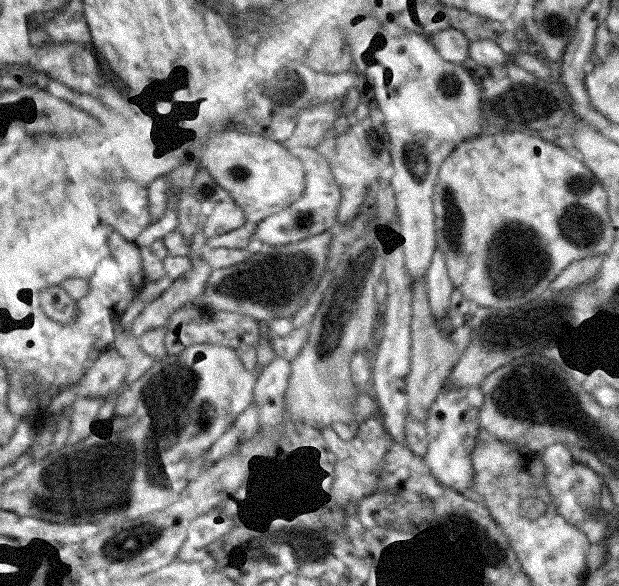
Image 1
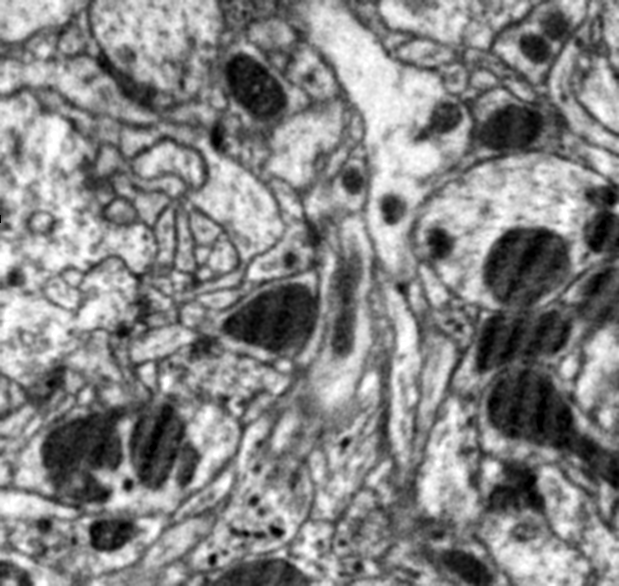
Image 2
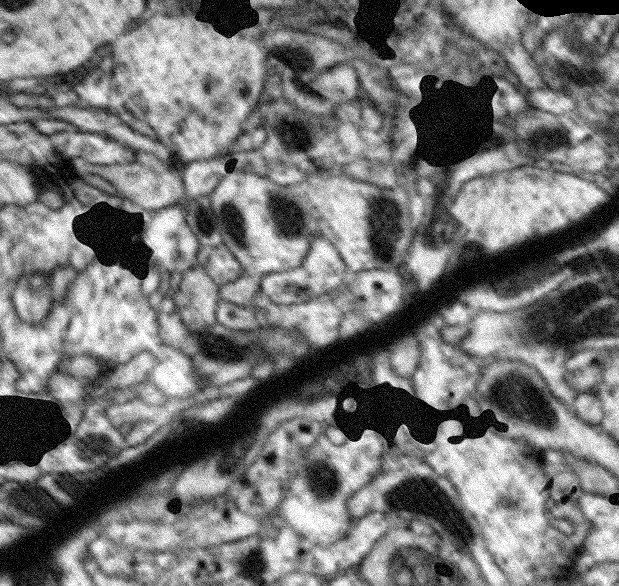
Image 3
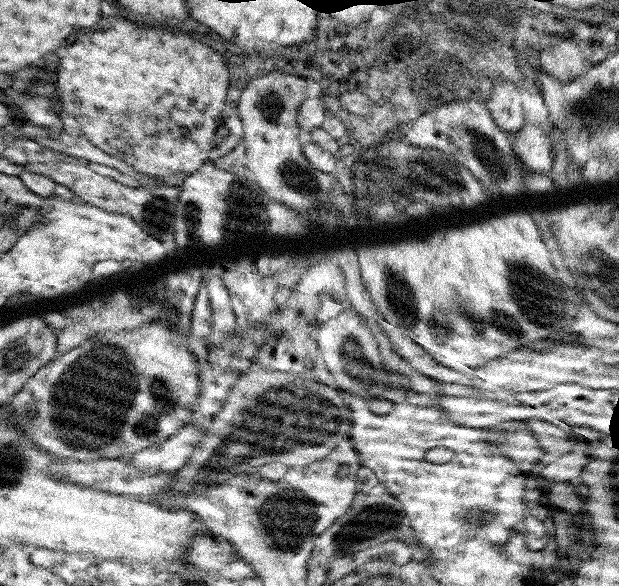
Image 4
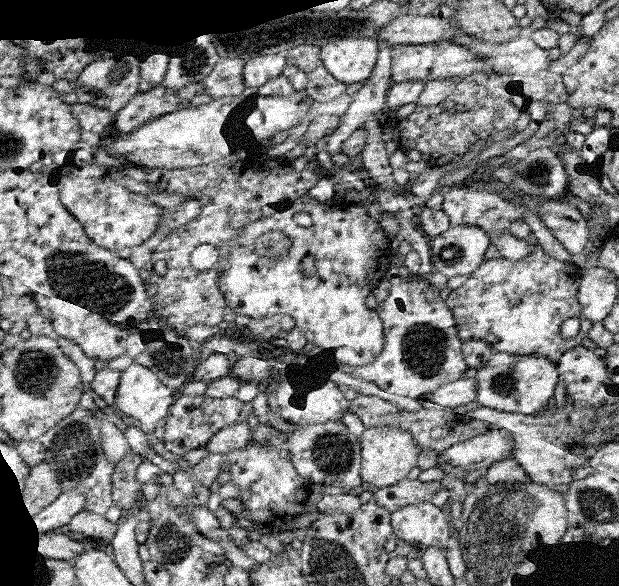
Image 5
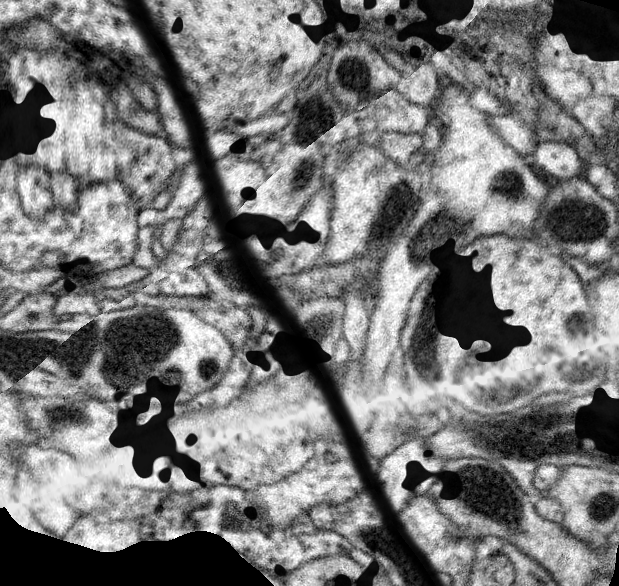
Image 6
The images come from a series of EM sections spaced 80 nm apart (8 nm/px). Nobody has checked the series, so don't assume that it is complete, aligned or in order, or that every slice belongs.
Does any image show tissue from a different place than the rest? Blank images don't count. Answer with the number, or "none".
5

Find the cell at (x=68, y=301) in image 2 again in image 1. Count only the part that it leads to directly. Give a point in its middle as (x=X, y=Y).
(x=57, y=303)

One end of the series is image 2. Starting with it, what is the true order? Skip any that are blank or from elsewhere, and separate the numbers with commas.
2, 1, 6, 3, 4

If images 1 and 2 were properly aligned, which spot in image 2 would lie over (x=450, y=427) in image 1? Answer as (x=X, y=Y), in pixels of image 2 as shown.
(x=451, y=431)

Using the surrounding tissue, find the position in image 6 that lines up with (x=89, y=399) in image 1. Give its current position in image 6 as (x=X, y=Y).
(x=35, y=301)

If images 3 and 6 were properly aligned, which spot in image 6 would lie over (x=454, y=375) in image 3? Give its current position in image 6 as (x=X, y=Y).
(x=428, y=462)

